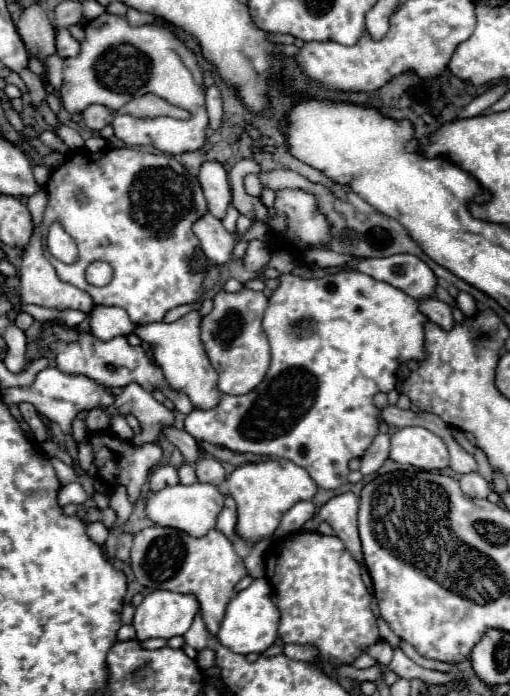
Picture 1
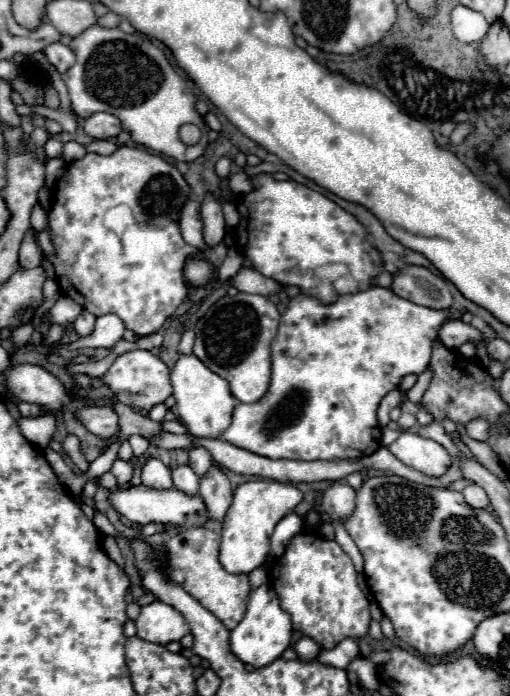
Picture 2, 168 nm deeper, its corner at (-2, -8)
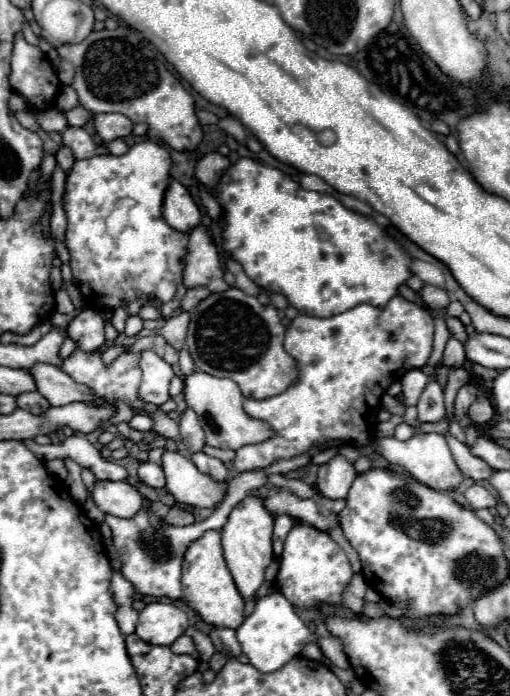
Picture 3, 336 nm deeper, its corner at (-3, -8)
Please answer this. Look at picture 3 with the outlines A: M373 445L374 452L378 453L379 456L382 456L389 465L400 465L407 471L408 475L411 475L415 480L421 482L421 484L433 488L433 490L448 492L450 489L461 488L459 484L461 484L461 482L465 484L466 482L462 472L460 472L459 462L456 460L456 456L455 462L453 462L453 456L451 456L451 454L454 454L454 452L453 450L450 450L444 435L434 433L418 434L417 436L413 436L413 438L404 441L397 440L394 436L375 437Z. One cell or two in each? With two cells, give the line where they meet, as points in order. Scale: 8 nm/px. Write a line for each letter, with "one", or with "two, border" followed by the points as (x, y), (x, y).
A: one

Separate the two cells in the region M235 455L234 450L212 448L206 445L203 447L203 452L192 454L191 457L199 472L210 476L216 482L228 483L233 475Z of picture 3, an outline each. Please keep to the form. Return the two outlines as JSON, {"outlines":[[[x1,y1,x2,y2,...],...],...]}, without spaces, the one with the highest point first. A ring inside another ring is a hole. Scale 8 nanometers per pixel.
{"outlines":[[[206,445,203,447,203,453,207,454,207,456,221,460,221,462,233,472,233,462,236,451,231,449,212,448,211,446]],[[198,452,198,454,192,454,193,464,197,466,197,470,210,476,212,480,216,482,228,483,230,478,232,478,233,472,230,471,221,460,207,456,203,452]]]}

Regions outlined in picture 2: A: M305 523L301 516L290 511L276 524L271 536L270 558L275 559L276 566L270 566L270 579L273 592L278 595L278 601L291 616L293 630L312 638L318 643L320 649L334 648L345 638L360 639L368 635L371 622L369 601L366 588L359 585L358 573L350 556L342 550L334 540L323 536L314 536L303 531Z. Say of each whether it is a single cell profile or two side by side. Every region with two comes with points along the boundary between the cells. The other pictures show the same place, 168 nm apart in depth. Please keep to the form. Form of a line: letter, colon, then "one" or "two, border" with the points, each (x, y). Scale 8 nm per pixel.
A: two, border (303, 531), (297, 532), (288, 541), (283, 552), (274, 558)

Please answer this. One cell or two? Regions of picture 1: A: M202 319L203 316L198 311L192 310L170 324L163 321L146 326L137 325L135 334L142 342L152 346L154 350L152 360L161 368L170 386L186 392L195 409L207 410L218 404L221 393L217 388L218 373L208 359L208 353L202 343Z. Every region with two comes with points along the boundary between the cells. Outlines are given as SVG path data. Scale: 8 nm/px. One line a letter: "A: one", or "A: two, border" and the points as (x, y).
A: one

